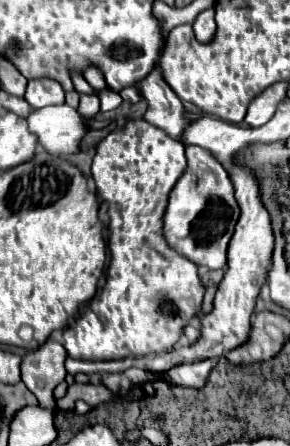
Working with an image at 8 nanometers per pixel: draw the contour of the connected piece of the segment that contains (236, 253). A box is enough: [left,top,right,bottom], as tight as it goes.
[172,166,274,364]

